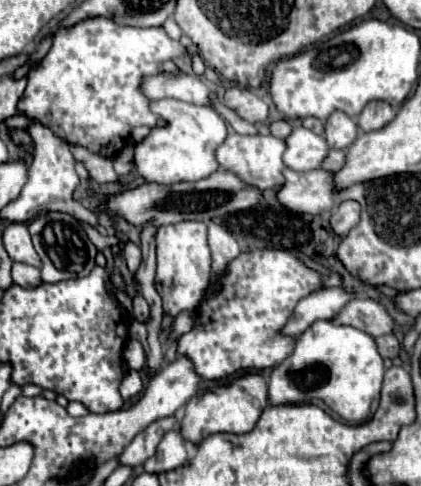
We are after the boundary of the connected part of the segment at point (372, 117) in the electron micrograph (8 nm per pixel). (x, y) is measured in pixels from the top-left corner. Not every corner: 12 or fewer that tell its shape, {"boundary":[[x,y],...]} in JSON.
{"boundary":[[369,102],[357,116],[361,132],[381,130],[395,118],[391,104]]}

